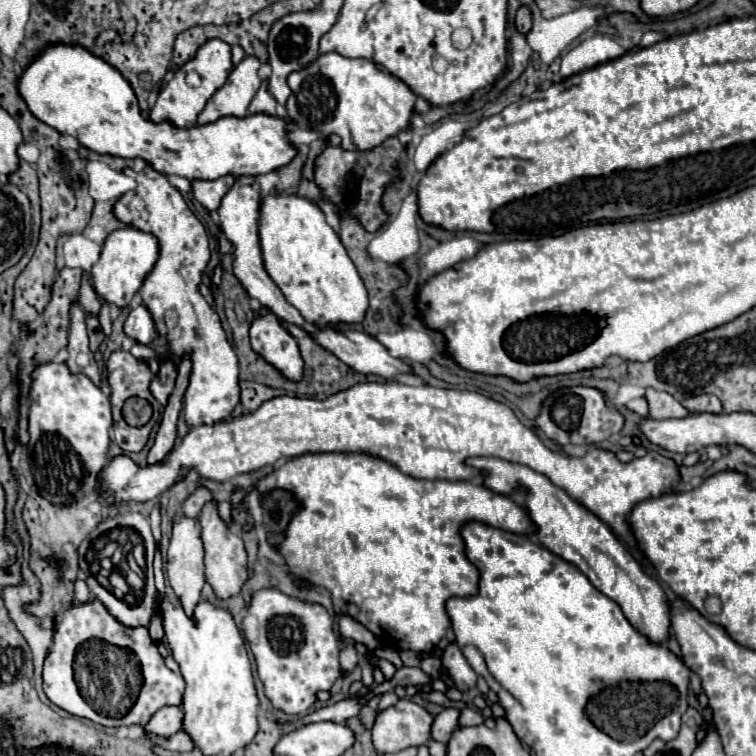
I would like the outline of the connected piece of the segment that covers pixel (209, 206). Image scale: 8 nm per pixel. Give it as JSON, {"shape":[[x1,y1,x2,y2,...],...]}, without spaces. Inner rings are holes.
{"shape":[[222,176,216,180,192,180,192,192,194,198,206,210,216,210,220,206,222,196,230,190,232,184,234,184,234,176]]}

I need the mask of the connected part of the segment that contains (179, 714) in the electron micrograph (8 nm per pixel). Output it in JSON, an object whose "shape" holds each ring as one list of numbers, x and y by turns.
{"shape":[[162,708,150,718,146,730,160,738,170,738,182,728,182,720,184,720,184,712,180,708]]}

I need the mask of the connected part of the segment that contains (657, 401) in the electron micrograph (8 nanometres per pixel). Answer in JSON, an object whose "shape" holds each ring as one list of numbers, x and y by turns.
{"shape":[[646,388,644,398,648,400,650,418,684,418,690,412,686,412,686,408,682,408,682,404,678,400,674,400,672,396,666,396,666,392,654,392,654,388]]}

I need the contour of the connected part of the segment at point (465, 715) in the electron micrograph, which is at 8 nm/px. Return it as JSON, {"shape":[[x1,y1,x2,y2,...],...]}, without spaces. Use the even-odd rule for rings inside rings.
{"shape":[[464,708,460,714,460,726,478,726,484,722,484,716,478,710]]}

